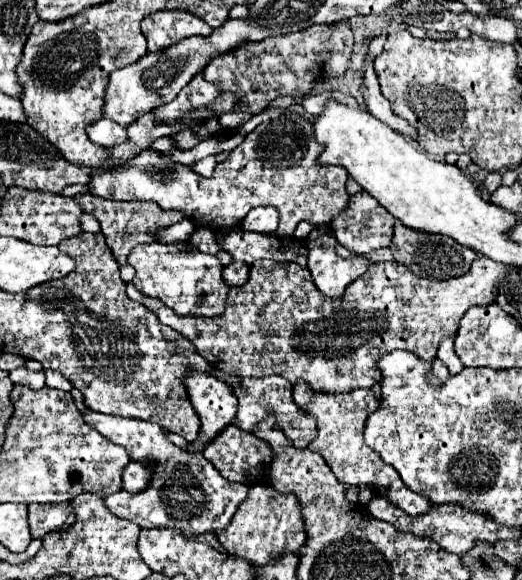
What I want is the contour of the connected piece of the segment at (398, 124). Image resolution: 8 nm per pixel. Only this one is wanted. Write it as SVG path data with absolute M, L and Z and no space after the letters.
M364 59L364 65L362 65L362 85L360 85L360 91L362 91L362 97L364 97L364 103L368 107L368 111L380 119L382 123L388 123L394 131L400 131L404 137L414 137L416 135L416 129L412 125L408 125L404 119L396 117L390 109L390 103L384 99L382 91L380 91L380 85L378 85L378 79L376 79L376 73L374 73L374 67L372 67L372 59Z

